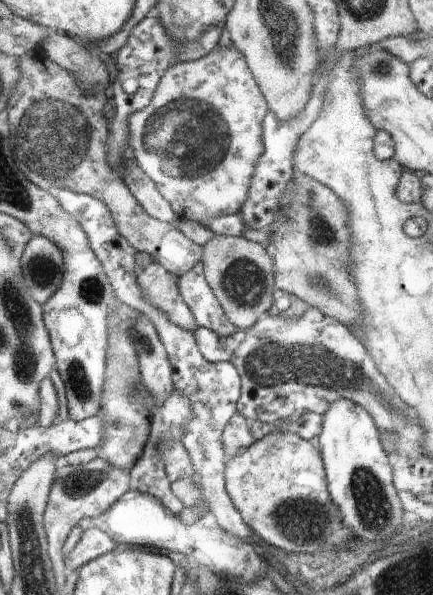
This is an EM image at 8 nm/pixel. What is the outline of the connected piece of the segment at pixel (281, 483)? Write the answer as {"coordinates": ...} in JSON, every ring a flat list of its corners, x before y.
{"coordinates":[[290,431,270,432,257,440,252,446,245,448,225,463,225,489,232,499,233,505,250,526,260,542,267,542,284,552,319,553,330,540,334,540,334,532,338,528,347,530,342,524,340,509,334,504,326,486,326,474,321,454,308,442]]}

